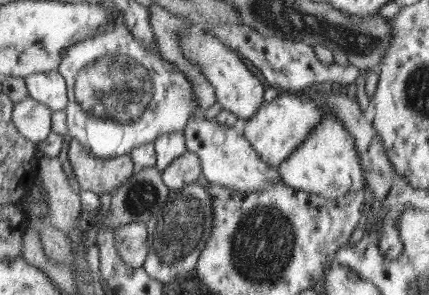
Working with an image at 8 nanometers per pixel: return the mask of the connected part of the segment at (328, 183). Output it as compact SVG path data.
M333 114L324 117L309 131L306 139L277 167L282 182L297 190L315 193L326 199L340 200L345 195L359 190L367 184L358 159L355 139L344 124L335 122Z

